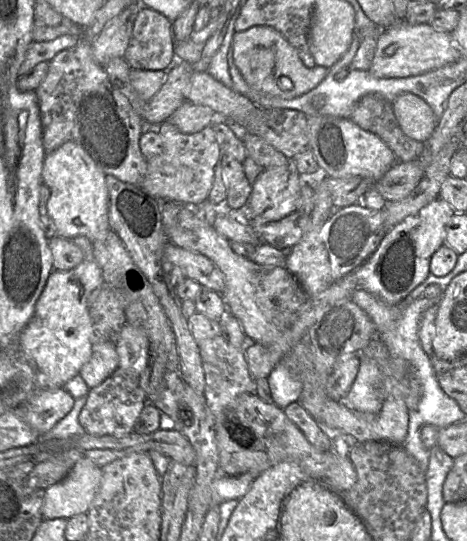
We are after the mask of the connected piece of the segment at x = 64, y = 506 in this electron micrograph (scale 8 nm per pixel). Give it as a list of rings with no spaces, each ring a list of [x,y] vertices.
[[[79,457],[69,474],[45,491],[43,519],[69,519],[87,513],[101,480],[101,467]]]

